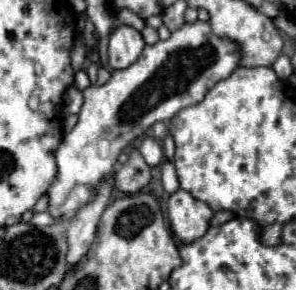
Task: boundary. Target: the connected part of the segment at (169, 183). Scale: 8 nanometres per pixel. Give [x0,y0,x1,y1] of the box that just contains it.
[162,159,178,193]

